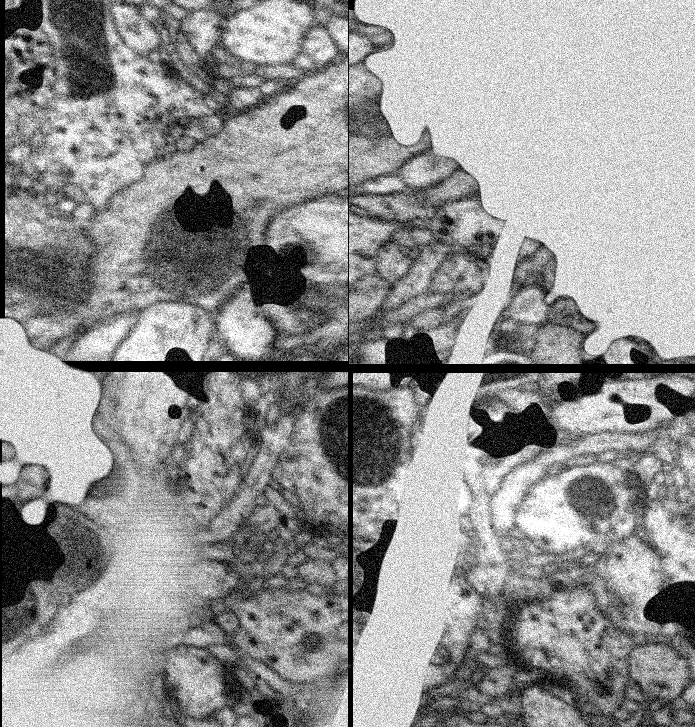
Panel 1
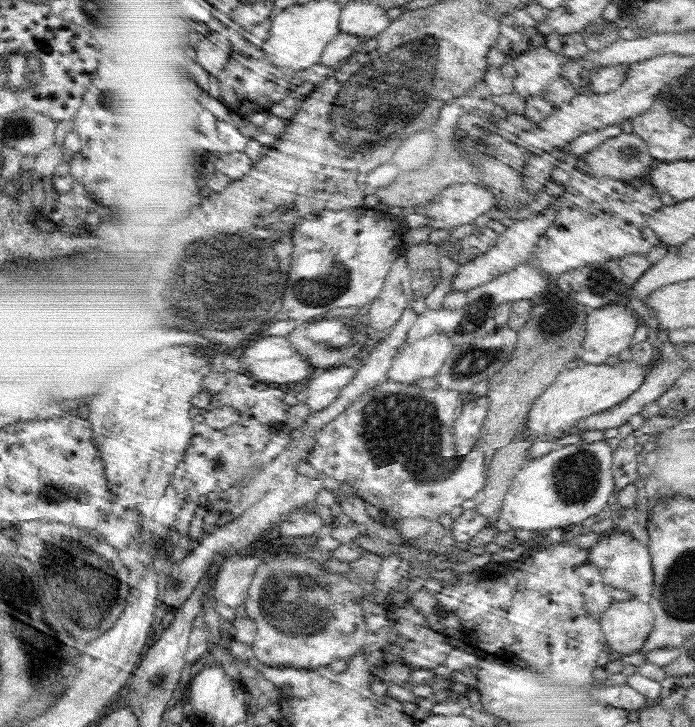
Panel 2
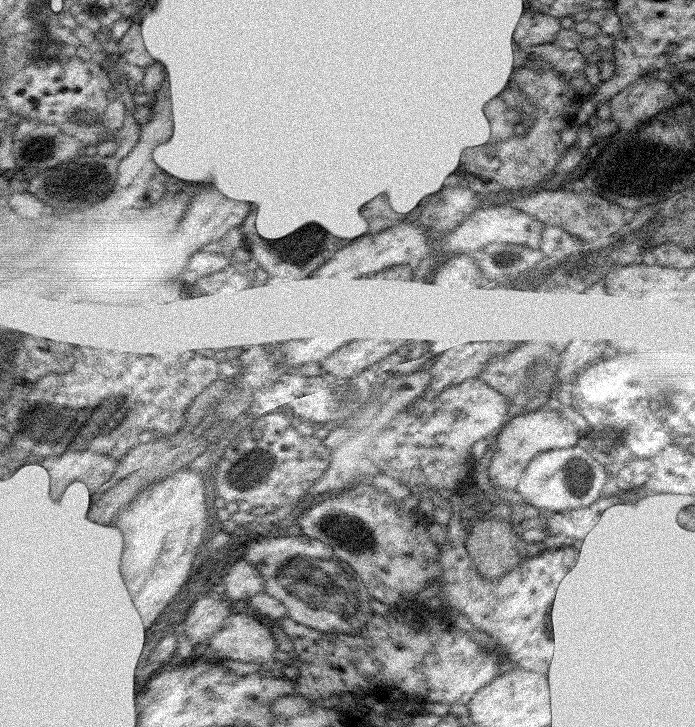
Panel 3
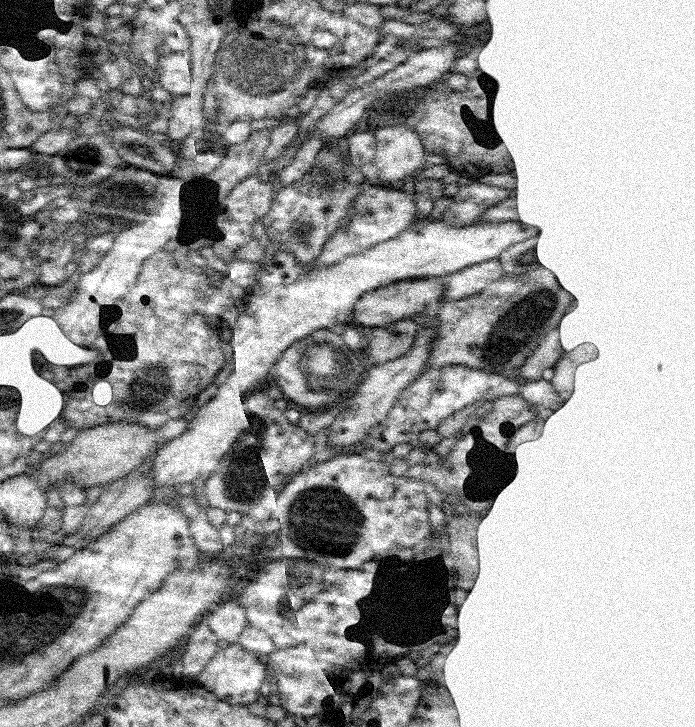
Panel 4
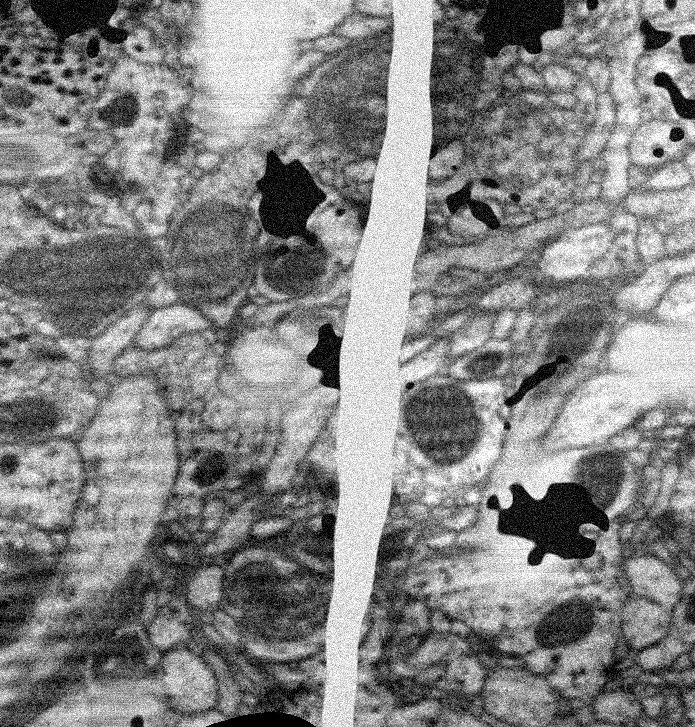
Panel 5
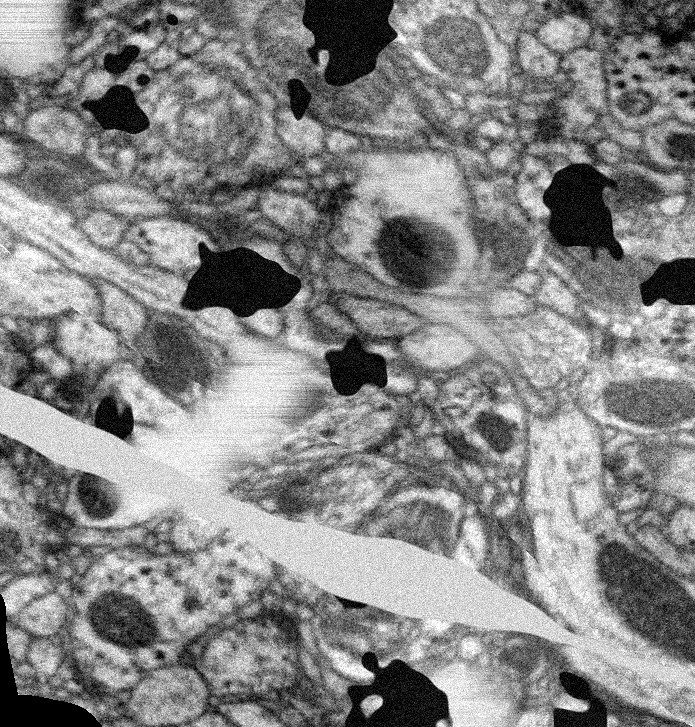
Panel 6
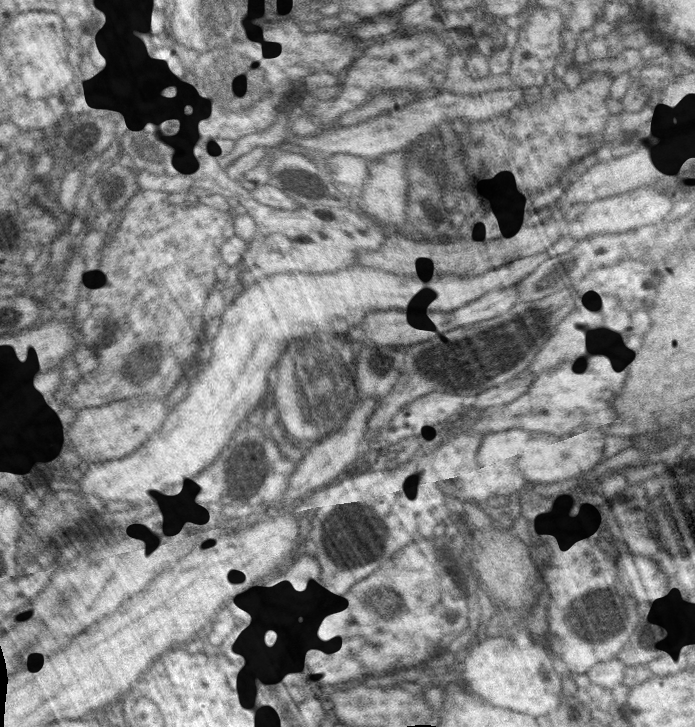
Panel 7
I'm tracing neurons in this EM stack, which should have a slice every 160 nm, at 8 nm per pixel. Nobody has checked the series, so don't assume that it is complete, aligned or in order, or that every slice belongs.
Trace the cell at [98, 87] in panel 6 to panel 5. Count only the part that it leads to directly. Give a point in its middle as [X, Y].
[600, 130]

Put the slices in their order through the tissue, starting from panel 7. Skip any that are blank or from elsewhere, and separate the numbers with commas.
7, 4, 3, 6, 5, 2, 1

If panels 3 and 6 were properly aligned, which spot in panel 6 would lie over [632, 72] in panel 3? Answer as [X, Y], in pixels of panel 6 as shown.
[50, 94]

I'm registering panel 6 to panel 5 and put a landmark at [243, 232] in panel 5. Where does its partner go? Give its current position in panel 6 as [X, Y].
[471, 231]

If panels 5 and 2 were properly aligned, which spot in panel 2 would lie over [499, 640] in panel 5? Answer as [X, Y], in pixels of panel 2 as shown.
[490, 637]

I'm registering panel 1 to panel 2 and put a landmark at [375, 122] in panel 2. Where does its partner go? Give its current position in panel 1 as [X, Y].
[374, 135]

